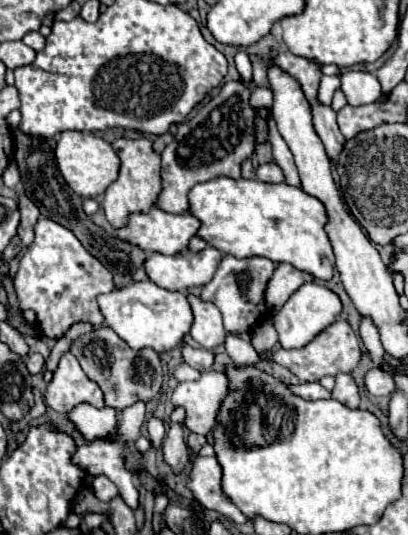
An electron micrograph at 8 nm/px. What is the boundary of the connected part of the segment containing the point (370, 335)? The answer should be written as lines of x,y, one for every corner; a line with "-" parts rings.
370,318
360,320
360,336
362,336
366,350
370,352
372,360
374,360
374,366
382,366
384,364
384,350
382,350
382,342
378,338
378,328
374,326
374,322
370,322

